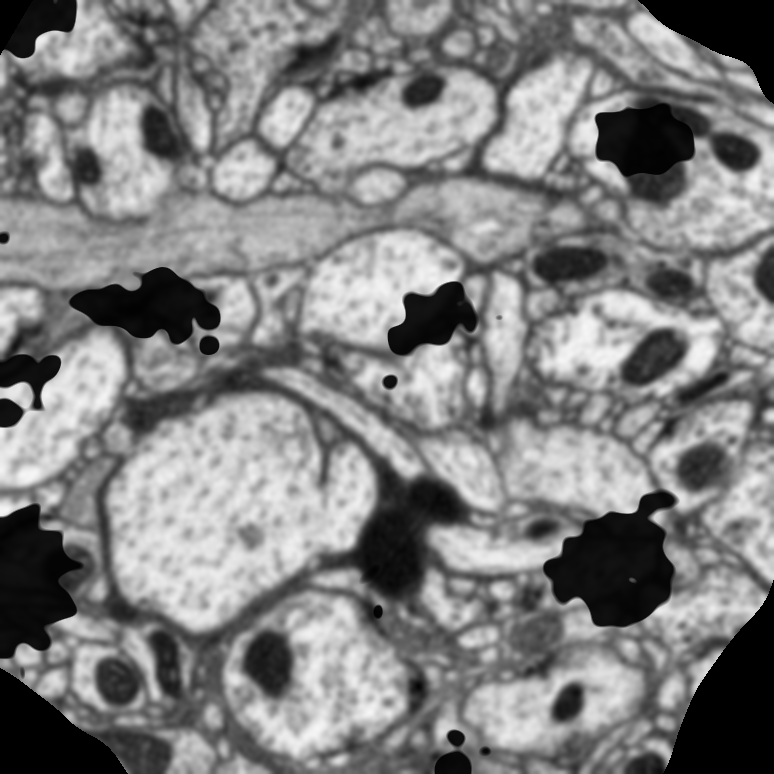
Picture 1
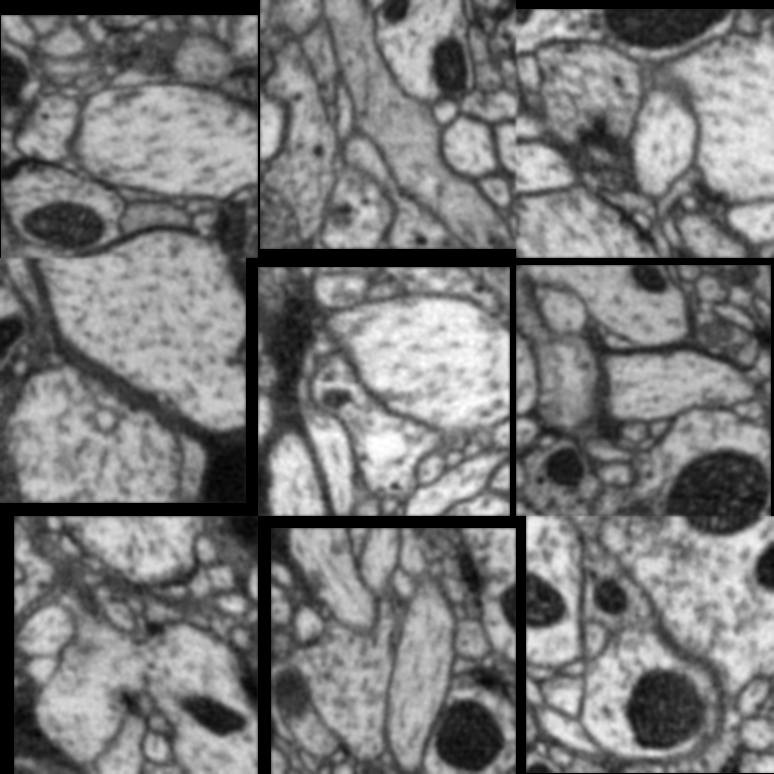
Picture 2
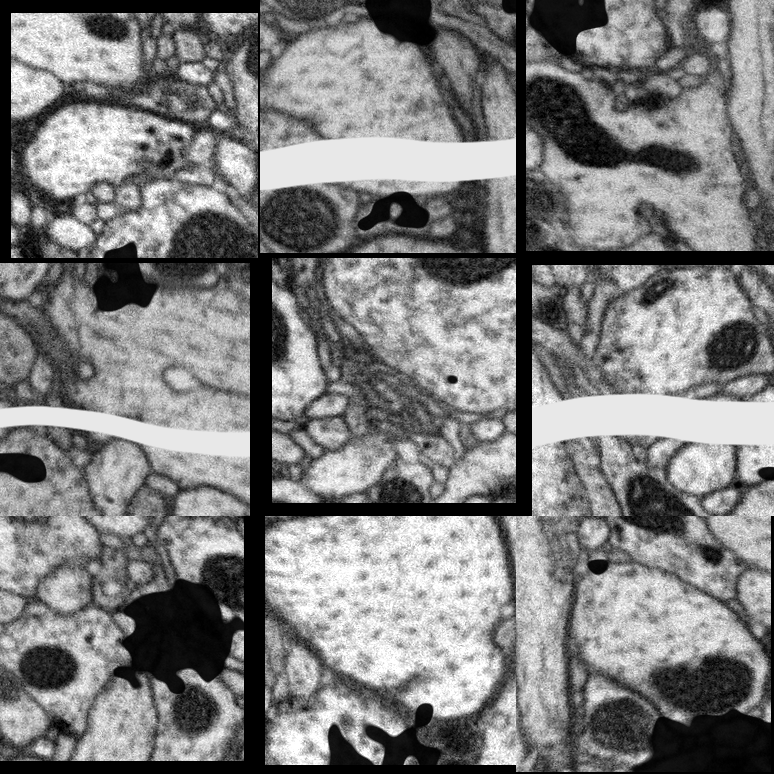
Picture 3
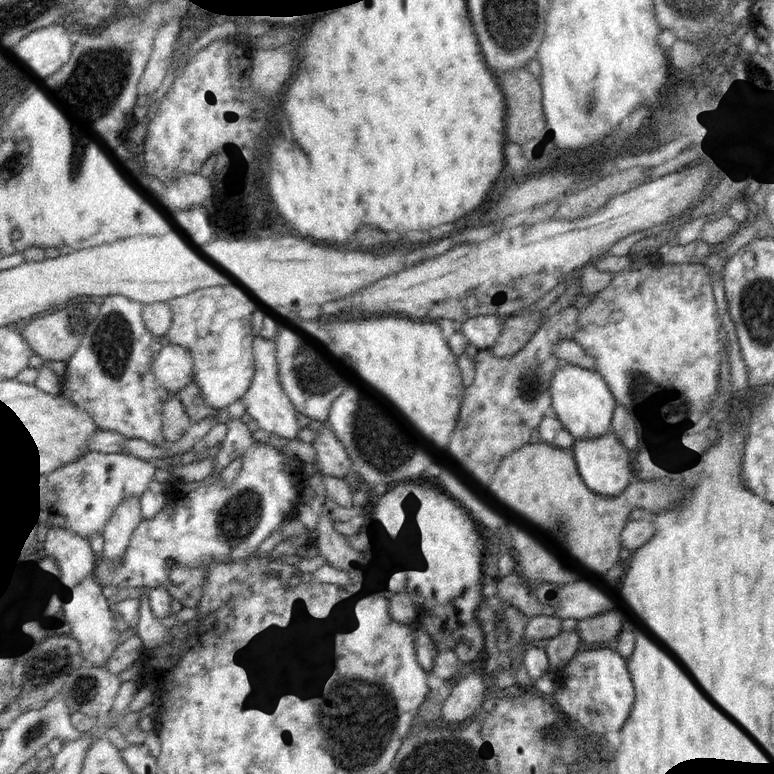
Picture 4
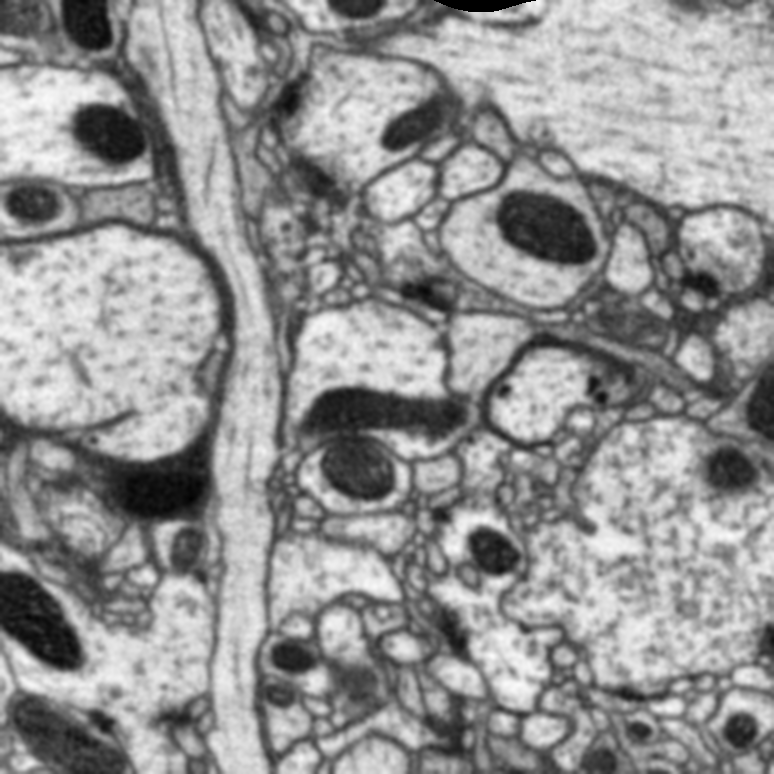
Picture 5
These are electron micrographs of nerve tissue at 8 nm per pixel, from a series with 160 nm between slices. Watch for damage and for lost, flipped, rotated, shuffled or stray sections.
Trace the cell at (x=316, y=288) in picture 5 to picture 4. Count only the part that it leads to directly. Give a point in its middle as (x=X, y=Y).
(x=483, y=333)

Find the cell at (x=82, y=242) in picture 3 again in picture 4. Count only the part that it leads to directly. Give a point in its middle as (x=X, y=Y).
(x=339, y=554)

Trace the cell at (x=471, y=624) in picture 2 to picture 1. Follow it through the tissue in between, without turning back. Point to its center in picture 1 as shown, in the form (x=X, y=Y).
(x=630, y=422)

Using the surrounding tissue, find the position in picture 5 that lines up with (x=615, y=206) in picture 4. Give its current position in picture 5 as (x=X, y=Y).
(x=241, y=127)

